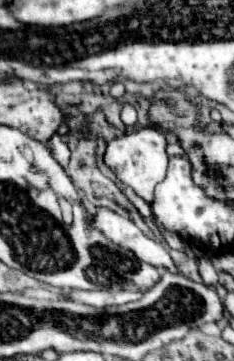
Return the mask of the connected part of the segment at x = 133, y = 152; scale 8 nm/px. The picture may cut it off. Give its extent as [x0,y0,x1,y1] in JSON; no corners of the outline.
[103,128,167,202]

